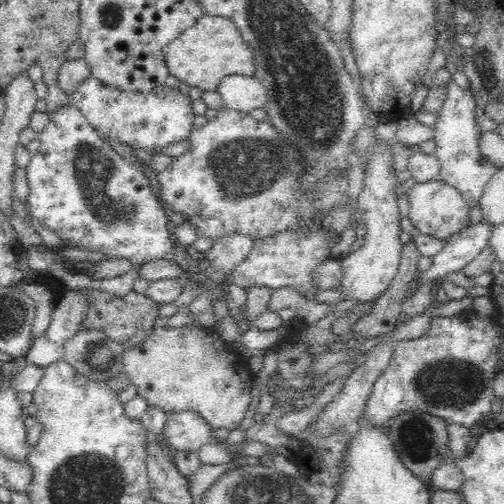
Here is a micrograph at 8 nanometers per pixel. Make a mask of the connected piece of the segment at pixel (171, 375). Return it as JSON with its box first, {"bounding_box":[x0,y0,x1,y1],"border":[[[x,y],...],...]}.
{"bounding_box":[122,326,254,430],"border":[[[182,326],[176,329],[154,329],[144,343],[125,351],[123,354],[122,378],[127,383],[135,384],[138,394],[148,401],[149,406],[159,408],[164,412],[194,411],[214,430],[238,428],[248,408],[250,408],[250,385],[254,373],[247,364],[248,358],[236,349],[232,342],[218,338],[213,327]]]}

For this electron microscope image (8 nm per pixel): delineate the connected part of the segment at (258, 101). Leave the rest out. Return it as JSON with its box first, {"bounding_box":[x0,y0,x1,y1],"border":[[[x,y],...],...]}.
{"bounding_box":[217,75,268,113],"border":[[[234,75],[226,76],[217,86],[223,102],[222,106],[248,113],[256,108],[263,108],[268,102],[266,87],[254,77]]]}

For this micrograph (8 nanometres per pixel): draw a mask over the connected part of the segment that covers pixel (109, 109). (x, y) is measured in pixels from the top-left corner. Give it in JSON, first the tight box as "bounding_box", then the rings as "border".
{"bounding_box":[70,76,194,155],"border":[[[90,76],[70,96],[72,103],[103,139],[141,148],[142,152],[151,155],[161,154],[170,144],[186,141],[194,130],[193,100],[177,88],[162,85],[147,93],[122,91],[116,87],[110,90]]]}

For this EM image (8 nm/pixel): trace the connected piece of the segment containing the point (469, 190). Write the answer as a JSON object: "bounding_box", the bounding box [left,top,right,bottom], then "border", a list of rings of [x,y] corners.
{"bounding_box":[433,79,498,207],"border":[[[453,79],[445,83],[446,96],[442,108],[437,113],[437,121],[433,129],[436,150],[435,157],[440,163],[439,180],[458,189],[464,201],[475,207],[484,195],[490,177],[498,170],[482,153],[478,146],[481,130],[476,125],[474,109],[476,101],[470,90],[462,89]]]}

